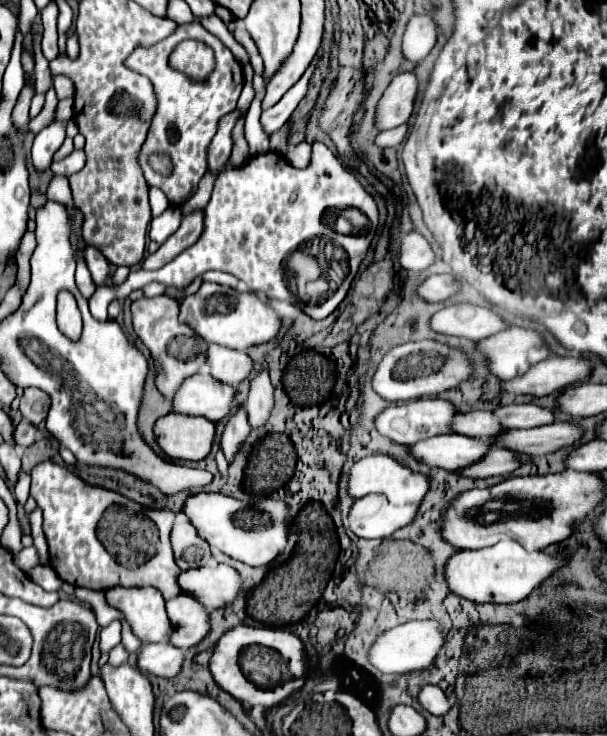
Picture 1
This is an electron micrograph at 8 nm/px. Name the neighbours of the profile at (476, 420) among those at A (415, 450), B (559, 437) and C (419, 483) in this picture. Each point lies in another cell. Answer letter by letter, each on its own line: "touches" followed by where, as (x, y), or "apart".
A: touches (469, 436)
B: touches (496, 434)
C: apart

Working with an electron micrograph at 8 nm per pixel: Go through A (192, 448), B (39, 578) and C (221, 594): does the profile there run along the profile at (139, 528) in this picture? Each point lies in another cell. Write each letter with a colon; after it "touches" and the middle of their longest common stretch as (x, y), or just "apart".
A: apart
B: touches (55, 572)
C: touches (177, 582)

